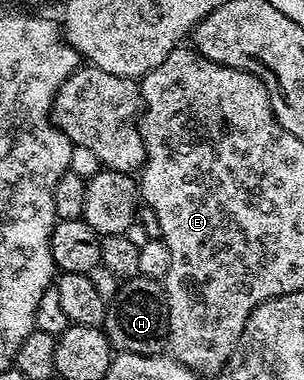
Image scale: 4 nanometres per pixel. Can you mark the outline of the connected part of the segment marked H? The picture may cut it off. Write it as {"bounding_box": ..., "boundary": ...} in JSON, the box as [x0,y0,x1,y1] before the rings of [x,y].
{"bounding_box":[104,276,170,354],"boundary":[[[141,276],[123,281],[106,307],[104,333],[115,351],[124,354],[163,353],[170,336],[165,285],[159,279]]]}

